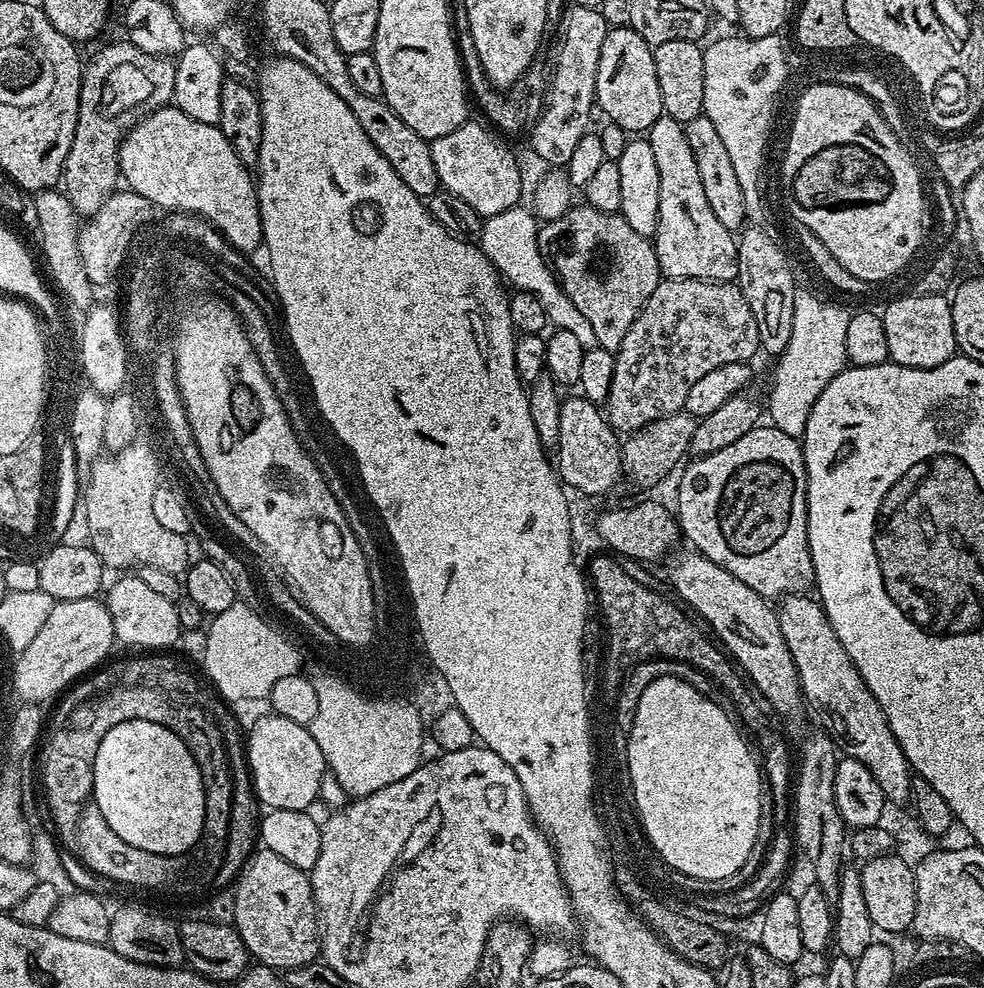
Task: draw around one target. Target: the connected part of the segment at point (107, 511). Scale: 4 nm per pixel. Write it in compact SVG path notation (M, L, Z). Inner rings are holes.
M133 442L127 444L121 452L101 455L92 465L92 472L86 477L88 489L85 487L82 492L82 514L84 510L84 520L88 523L87 543L98 554L105 569L132 570L137 566L158 566L158 570L166 570L170 574L180 576L190 563L190 540L188 536L174 534L158 523L158 517L154 514L154 490L161 479L160 464L156 461L155 450L148 444L140 443Z

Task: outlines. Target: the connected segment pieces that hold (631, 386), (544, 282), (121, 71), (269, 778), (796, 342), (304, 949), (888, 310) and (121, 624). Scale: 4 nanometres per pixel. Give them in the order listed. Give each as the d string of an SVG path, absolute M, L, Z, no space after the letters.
M661 279L630 326L626 338L622 338L622 346L614 354L616 361L606 401L606 419L617 433L637 432L658 418L681 411L686 394L690 394L690 386L694 386L698 378L710 374L710 370L718 370L718 366L726 366L730 362L743 364L751 361L751 356L760 351L758 322L754 322L754 314L735 283Z
M517 206L510 210L502 210L502 214L494 214L483 221L478 247L491 260L496 271L513 289L534 294L538 302L542 302L542 310L546 310L549 318L554 318L556 328L570 330L570 334L578 337L585 350L597 347L594 329L586 319L586 314L578 311L578 306L570 302L570 298L560 288L549 261L540 253L540 240L536 237L538 220L527 207Z
M121 42L108 44L97 56L83 65L80 77L80 105L78 106L78 126L74 134L74 142L67 154L62 173L62 188L72 208L82 216L97 212L101 205L117 189L120 182L120 143L129 130L139 120L143 120L160 108L169 107L173 103L175 59L158 54L150 54L146 50L138 50L138 46Z
M275 714L267 715L253 726L246 739L246 763L256 799L268 810L311 809L311 804L317 803L326 775L322 751L305 725Z
M798 290L794 294L794 330L790 330L790 342L786 346L786 350L781 352L778 361L776 363L776 373L772 376L772 393L768 396L768 404L766 400L766 416L770 419L771 427L782 430L782 434L790 434L797 438L803 437L804 431L806 430L806 418L810 418L810 410L814 406L814 402L818 398L818 394L822 394L822 390L826 390L826 386L830 386L830 382L839 372L844 369L848 364L848 355L846 354L846 326L850 326L850 318L852 312L849 309L844 309L840 304L831 304L828 300L823 300L820 296L815 296L812 292L804 292L804 290Z
M257 847L234 881L234 927L253 961L287 970L313 963L321 955L322 925L309 873L290 866L274 850Z
M947 295L900 296L882 308L882 315L886 326L888 359L891 363L911 368L933 368L942 366L942 362L957 355L952 306Z
M124 574L107 589L106 603L110 618L114 622L114 634L119 643L133 644L136 650L168 650L176 639L182 635L178 622L176 604L170 598L162 598L151 586L142 582L139 574Z

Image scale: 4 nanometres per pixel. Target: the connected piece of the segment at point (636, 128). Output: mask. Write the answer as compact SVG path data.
M612 26L602 41L602 54L598 54L596 108L604 111L611 123L622 126L622 130L629 134L647 133L648 128L654 126L654 122L658 122L658 118L664 115L652 49L629 26Z

